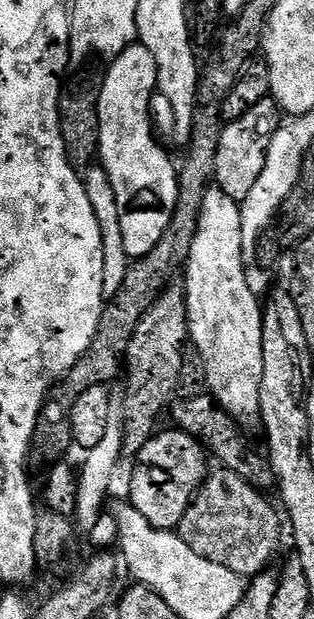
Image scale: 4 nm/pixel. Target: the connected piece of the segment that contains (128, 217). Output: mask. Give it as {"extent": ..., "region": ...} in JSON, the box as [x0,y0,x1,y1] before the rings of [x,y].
{"extent":[98,42,178,258],"region":[[[139,42],[133,43],[109,61],[106,77],[101,77],[98,93],[98,156],[100,166],[116,190],[116,206],[120,214],[120,230],[124,233],[124,250],[132,258],[148,254],[168,222],[178,201],[178,173],[170,156],[154,141],[150,125],[150,99],[155,98],[157,84],[156,62]]]}

